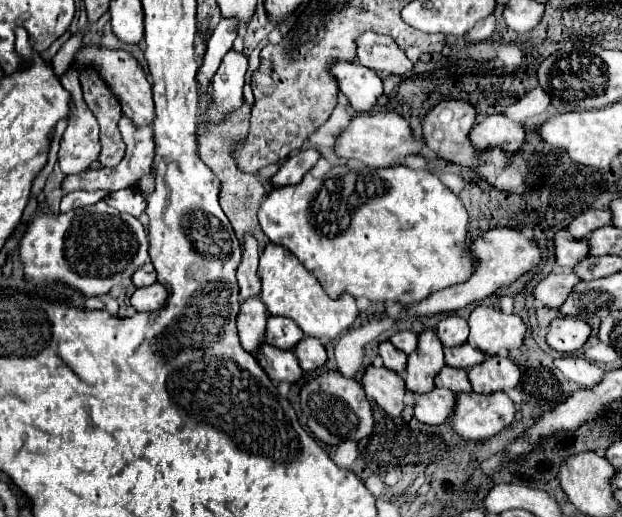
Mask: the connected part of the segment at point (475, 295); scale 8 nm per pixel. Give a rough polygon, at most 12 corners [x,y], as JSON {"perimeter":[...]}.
{"perimeter":[[513,225],[471,249],[471,279],[407,307],[409,317],[457,311],[535,269],[541,249]]}

